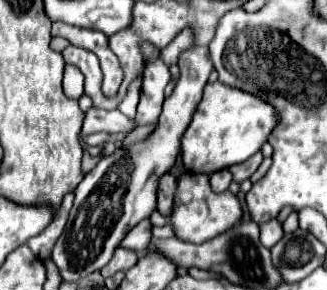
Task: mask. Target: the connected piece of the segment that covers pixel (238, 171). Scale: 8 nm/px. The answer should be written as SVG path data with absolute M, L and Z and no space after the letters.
M257 153L257 155L253 155L253 157L249 157L245 163L239 163L239 165L233 165L229 171L233 173L233 181L235 183L241 183L241 181L245 181L245 179L249 179L255 171L257 171L257 167L259 167L259 163L263 161L263 155L261 153Z

